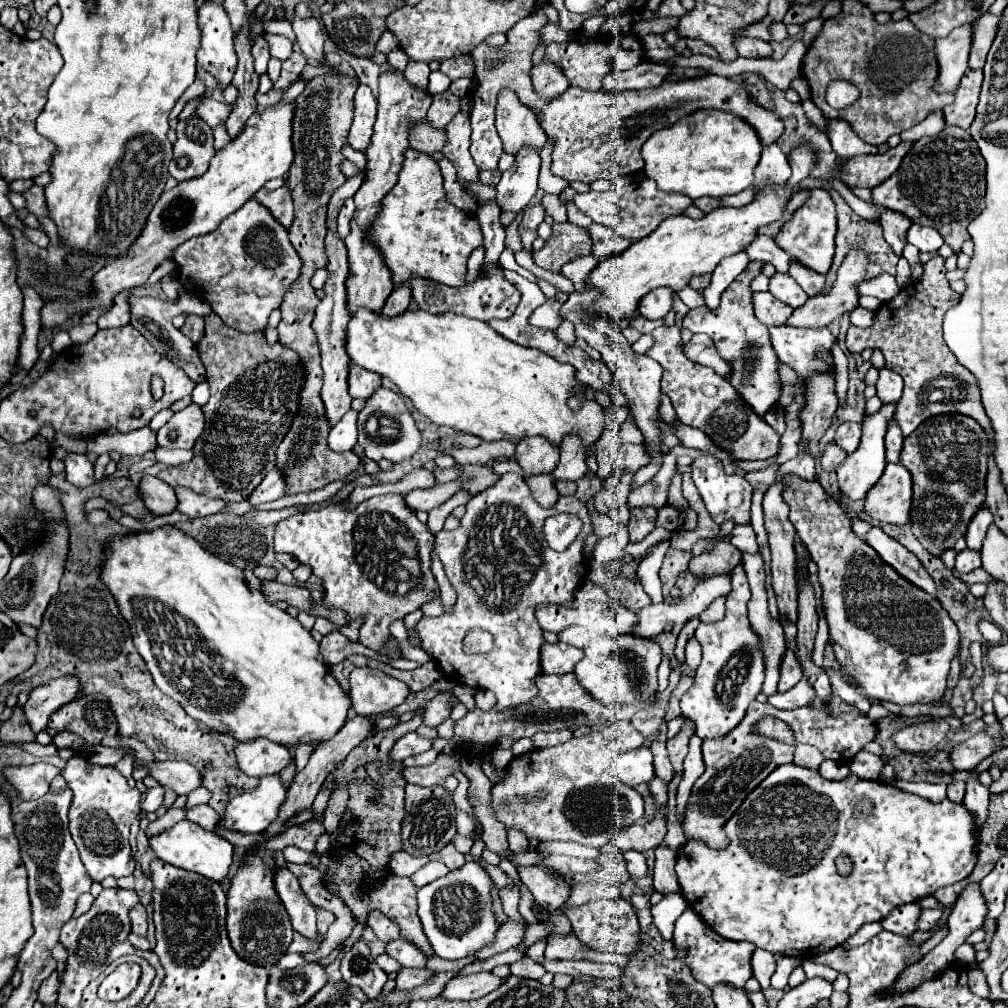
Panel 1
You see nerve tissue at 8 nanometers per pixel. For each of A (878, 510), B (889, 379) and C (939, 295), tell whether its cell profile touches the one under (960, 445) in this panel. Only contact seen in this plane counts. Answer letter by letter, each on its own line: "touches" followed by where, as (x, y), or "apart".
A: touches (912, 488)
B: apart
C: touches (960, 414)

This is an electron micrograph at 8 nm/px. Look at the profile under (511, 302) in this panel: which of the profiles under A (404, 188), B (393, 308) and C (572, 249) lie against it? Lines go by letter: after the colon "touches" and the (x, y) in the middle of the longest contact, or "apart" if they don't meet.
A: touches (435, 281)
B: touches (410, 290)
C: apart

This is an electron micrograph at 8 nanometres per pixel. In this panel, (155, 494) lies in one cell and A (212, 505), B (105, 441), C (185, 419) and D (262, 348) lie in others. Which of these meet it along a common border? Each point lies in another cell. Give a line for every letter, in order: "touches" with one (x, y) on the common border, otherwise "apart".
A: touches (176, 498)
B: apart
C: apart
D: touches (166, 482)

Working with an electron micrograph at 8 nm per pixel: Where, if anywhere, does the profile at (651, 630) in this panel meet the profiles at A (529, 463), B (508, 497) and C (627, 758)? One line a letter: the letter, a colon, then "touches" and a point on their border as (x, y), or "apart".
A: apart
B: apart
C: apart

